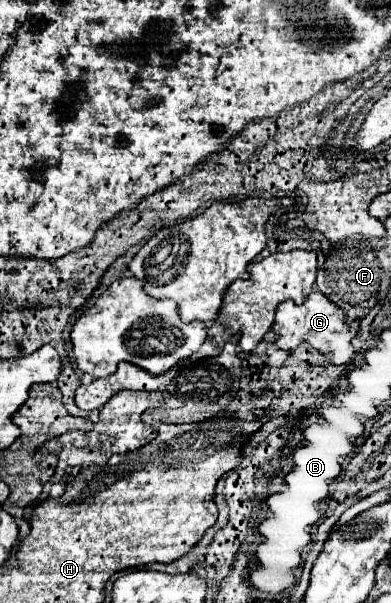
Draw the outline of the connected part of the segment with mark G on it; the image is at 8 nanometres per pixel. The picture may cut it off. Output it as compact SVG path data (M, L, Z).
M319 290L311 292L303 304L293 304L291 300L281 302L277 308L275 326L277 326L277 346L281 350L295 350L301 342L309 342L315 350L325 350L333 344L349 342L359 332L359 320L347 322L345 312L335 302L329 302L329 298Z

